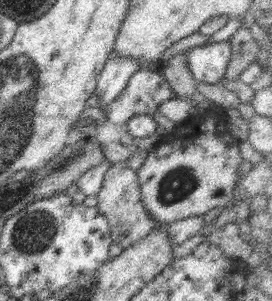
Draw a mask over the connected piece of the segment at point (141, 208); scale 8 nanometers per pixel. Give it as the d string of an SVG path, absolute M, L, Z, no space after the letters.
M119 164L108 169L96 197L96 208L104 215L111 227L112 241L124 248L129 248L140 239L144 239L146 235L150 235L154 229L160 229L162 226L148 214L146 206L142 204L138 175L127 165Z

